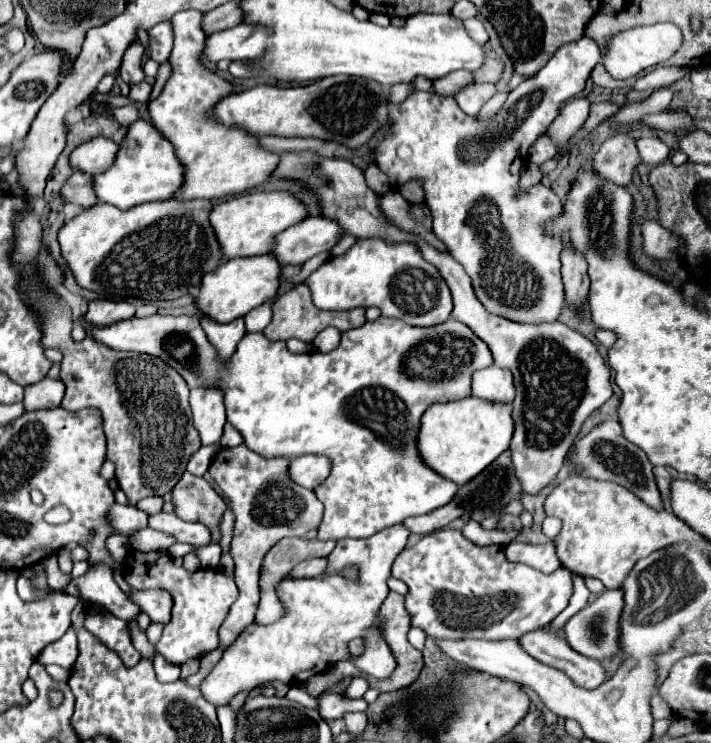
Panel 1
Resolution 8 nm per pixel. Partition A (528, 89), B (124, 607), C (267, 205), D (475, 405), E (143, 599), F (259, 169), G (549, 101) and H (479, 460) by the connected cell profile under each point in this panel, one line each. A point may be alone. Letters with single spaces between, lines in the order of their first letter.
A G
B
C
D H
E
F

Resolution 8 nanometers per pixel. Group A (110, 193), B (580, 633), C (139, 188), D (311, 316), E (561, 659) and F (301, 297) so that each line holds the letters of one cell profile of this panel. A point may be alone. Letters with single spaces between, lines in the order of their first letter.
A C
B
D F
E

